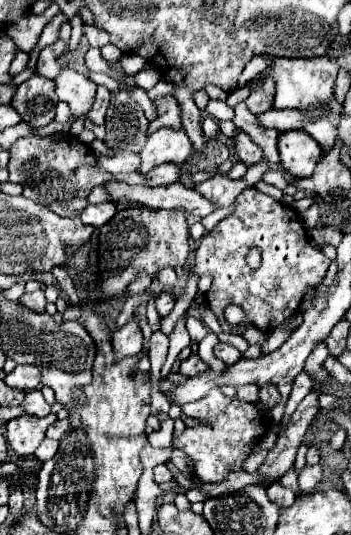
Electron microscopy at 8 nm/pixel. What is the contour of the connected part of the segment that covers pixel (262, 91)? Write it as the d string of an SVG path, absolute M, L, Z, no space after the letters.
M257 82L255 88L251 90L249 98L245 100L247 108L253 112L253 114L263 114L271 108L271 92L273 92L273 82L269 84L263 84L263 82Z

